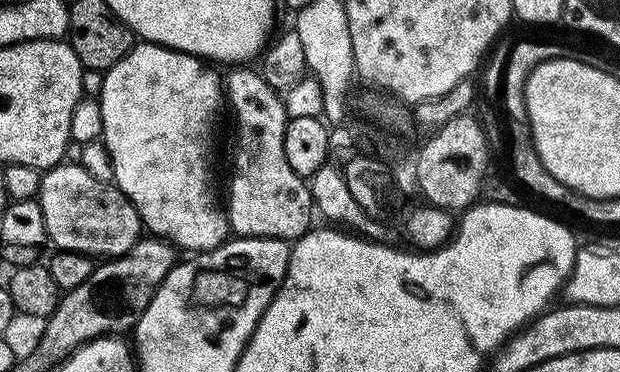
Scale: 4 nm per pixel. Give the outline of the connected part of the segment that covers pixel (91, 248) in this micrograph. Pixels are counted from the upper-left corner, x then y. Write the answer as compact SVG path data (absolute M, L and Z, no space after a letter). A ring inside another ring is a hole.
M61 163L47 170L40 178L38 200L42 207L42 219L46 219L48 241L56 244L57 250L69 249L75 253L87 253L96 259L121 257L135 247L142 237L140 216L128 202L128 198L116 188L115 184L99 181L88 169L80 165Z

